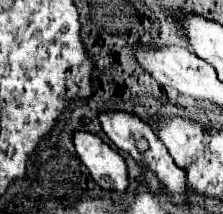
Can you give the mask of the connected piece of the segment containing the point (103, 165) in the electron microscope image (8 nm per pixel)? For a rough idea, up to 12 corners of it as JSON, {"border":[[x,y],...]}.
{"border":[[74,132],[78,158],[104,190],[126,192],[126,162],[108,142]]}

